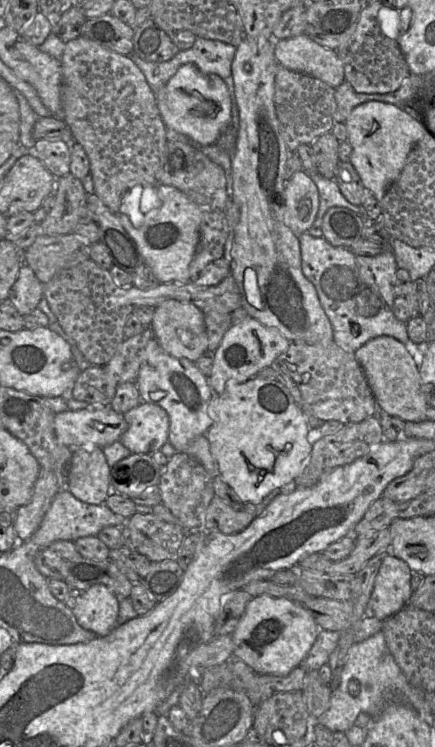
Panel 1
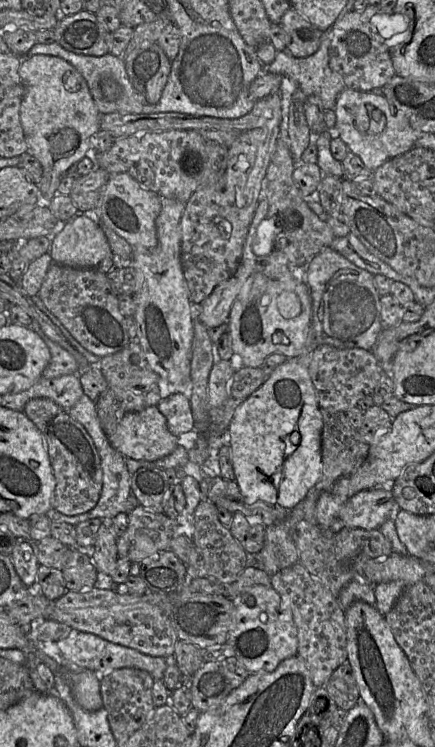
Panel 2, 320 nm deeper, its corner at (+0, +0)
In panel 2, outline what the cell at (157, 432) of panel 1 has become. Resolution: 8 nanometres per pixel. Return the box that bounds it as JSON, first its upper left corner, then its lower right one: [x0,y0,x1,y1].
[156,392,194,436]

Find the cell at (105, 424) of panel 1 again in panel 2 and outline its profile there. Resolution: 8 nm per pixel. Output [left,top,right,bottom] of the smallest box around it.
[107,406,178,461]

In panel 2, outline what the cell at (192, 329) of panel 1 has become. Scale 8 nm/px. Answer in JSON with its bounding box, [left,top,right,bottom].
[227,347,322,510]

